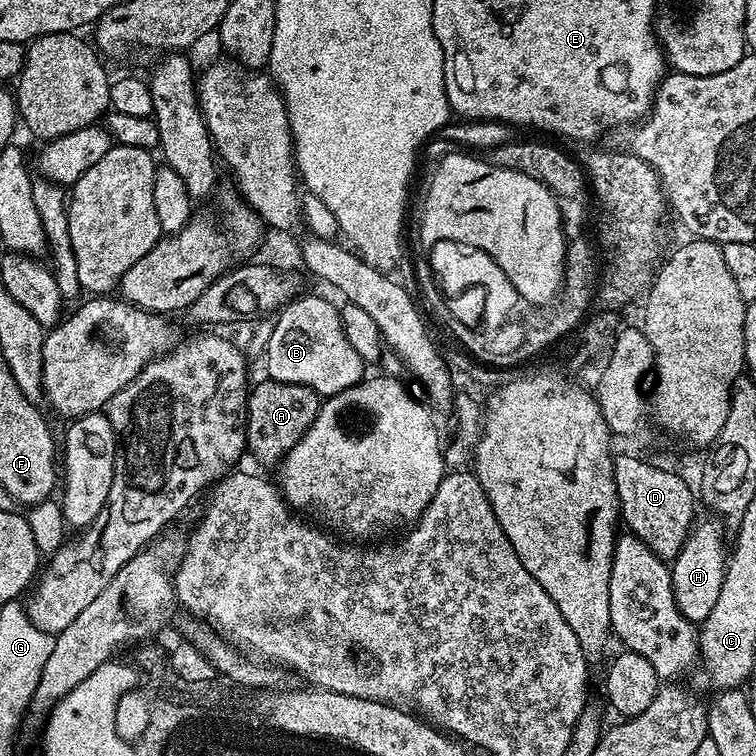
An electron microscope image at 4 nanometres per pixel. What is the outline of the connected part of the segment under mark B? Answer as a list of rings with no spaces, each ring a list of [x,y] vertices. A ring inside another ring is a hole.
[[[301,294],[280,309],[275,321],[274,334],[270,334],[268,351],[262,360],[268,367],[267,379],[310,386],[322,398],[337,396],[365,379],[365,362],[358,358],[342,331],[340,309],[335,303]]]

